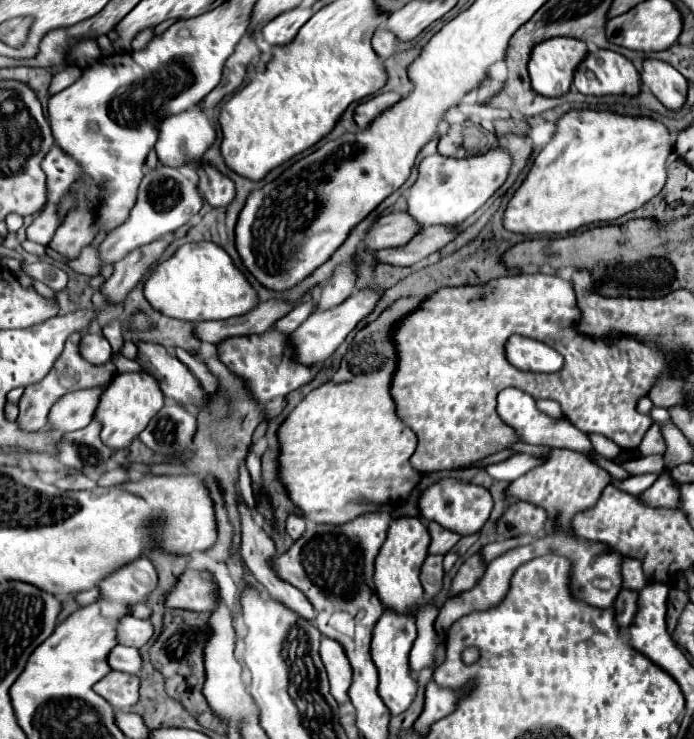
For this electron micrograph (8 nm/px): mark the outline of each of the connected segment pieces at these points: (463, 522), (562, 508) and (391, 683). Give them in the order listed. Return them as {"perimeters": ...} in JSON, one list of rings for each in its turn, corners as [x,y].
{"perimeters":[[[[447,478],[447,480],[433,484],[431,488],[427,488],[421,494],[419,508],[421,508],[421,516],[425,520],[435,520],[443,528],[465,538],[465,536],[471,536],[481,530],[481,526],[489,518],[489,512],[493,508],[493,500],[491,500],[491,494],[481,486],[473,486],[473,484],[465,484],[465,482]]],[[[555,448],[541,457],[547,458],[545,464],[537,466],[519,477],[519,480],[511,482],[507,492],[511,496],[515,496],[517,500],[527,500],[527,502],[533,502],[547,510],[547,514],[549,514],[547,528],[545,528],[547,534],[551,534],[551,530],[563,530],[563,534],[573,534],[571,518],[575,514],[579,514],[579,510],[587,510],[589,506],[593,506],[597,502],[603,488],[607,484],[611,484],[611,476],[597,464],[591,464],[589,458],[579,452],[563,450],[563,454],[561,454],[561,449]]],[[[387,608],[383,610],[383,616],[379,618],[375,632],[373,632],[371,656],[373,656],[373,662],[379,670],[379,696],[385,702],[385,706],[391,710],[391,714],[405,712],[417,696],[419,682],[413,678],[411,668],[409,668],[409,652],[413,648],[415,638],[417,638],[415,618],[399,616]]]]}

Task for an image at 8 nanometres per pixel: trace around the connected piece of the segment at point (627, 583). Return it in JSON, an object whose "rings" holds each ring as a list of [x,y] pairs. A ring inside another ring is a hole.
{"rings":[[[623,556],[621,574],[623,574],[623,588],[629,588],[629,590],[637,590],[639,592],[641,588],[647,586],[645,576],[643,576],[643,570],[639,568],[639,562],[633,560],[633,558]]]}

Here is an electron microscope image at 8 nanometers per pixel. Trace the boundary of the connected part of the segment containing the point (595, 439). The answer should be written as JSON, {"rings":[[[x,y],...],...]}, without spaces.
{"rings":[[[587,434],[587,436],[589,436],[589,440],[591,440],[591,444],[593,444],[593,448],[595,448],[599,454],[607,456],[609,460],[617,458],[617,454],[621,452],[621,448],[619,448],[613,440],[609,440],[609,438],[601,436],[601,434]]]}

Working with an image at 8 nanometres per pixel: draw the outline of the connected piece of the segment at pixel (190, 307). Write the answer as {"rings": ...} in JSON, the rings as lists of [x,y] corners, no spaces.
{"rings":[[[213,242],[183,244],[169,260],[161,262],[143,286],[149,304],[165,316],[205,322],[225,320],[251,312],[259,304],[259,296],[247,276],[235,266],[233,258]]]}

